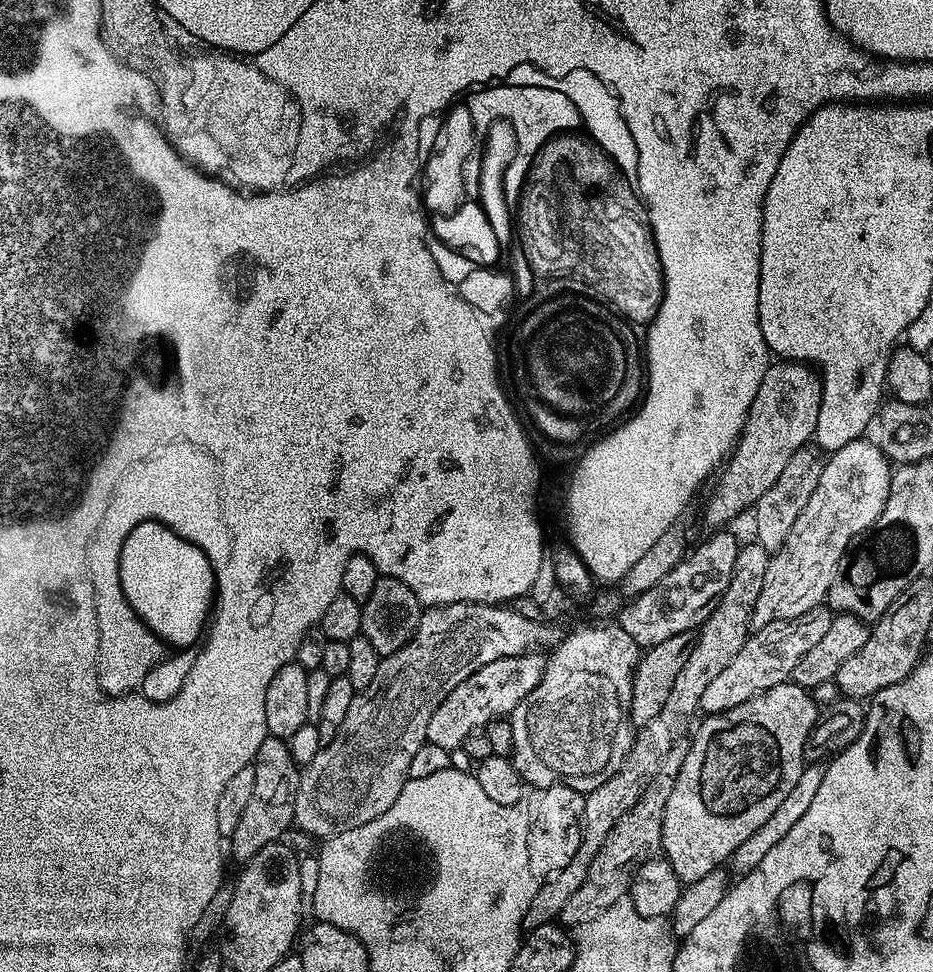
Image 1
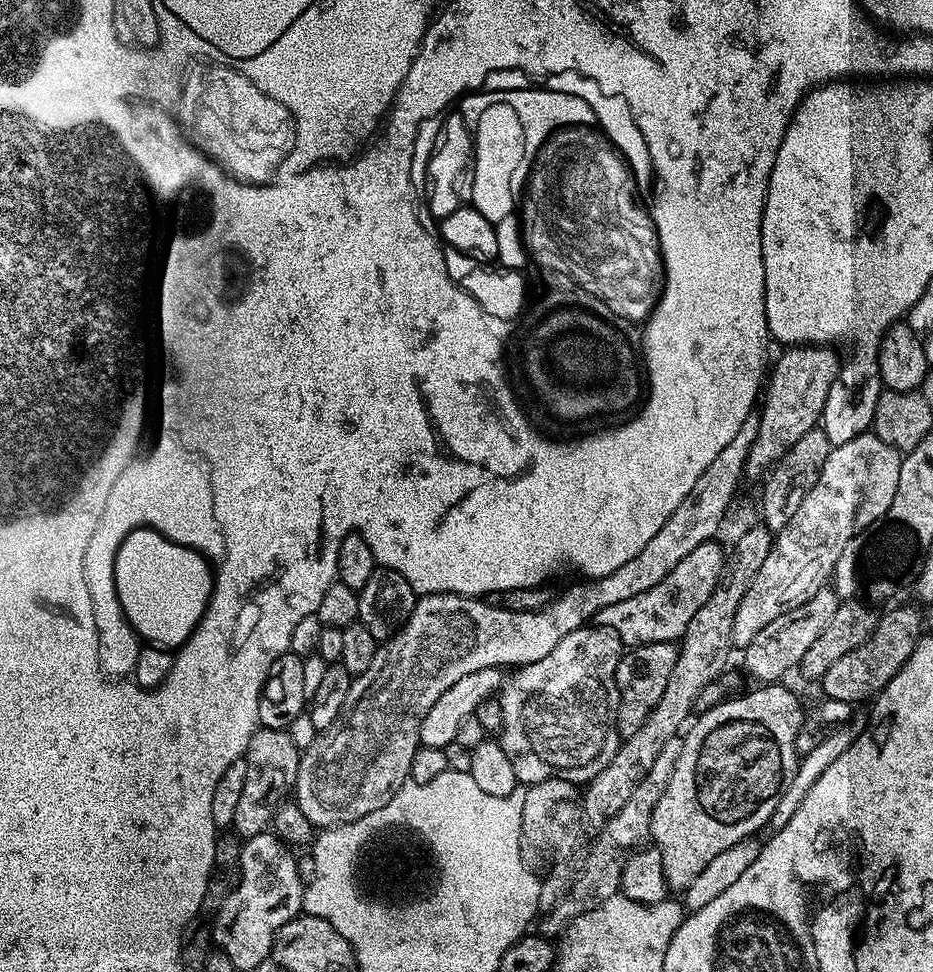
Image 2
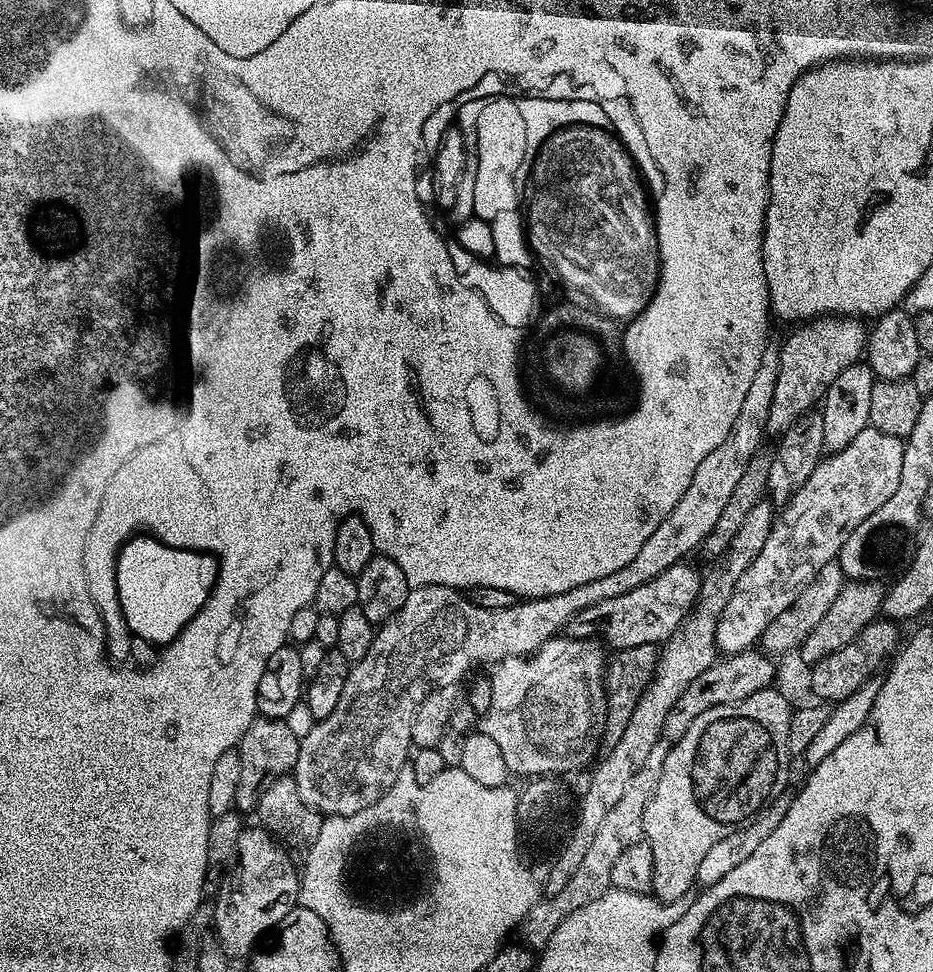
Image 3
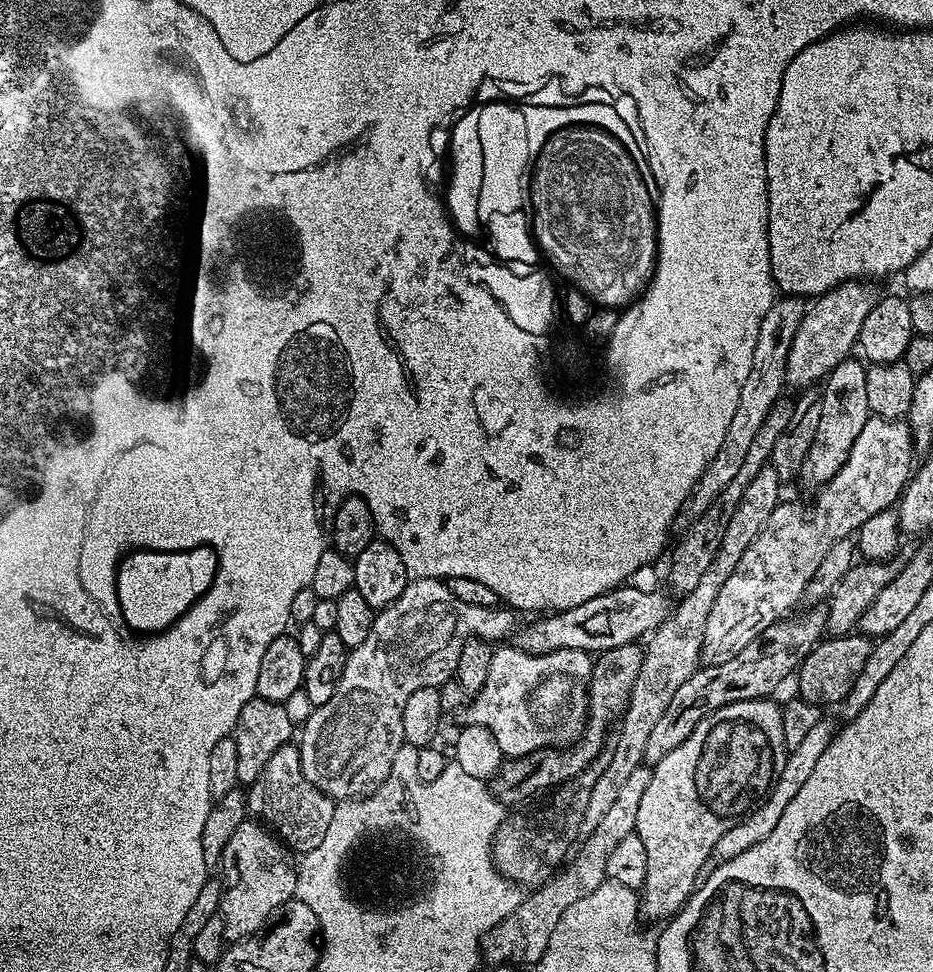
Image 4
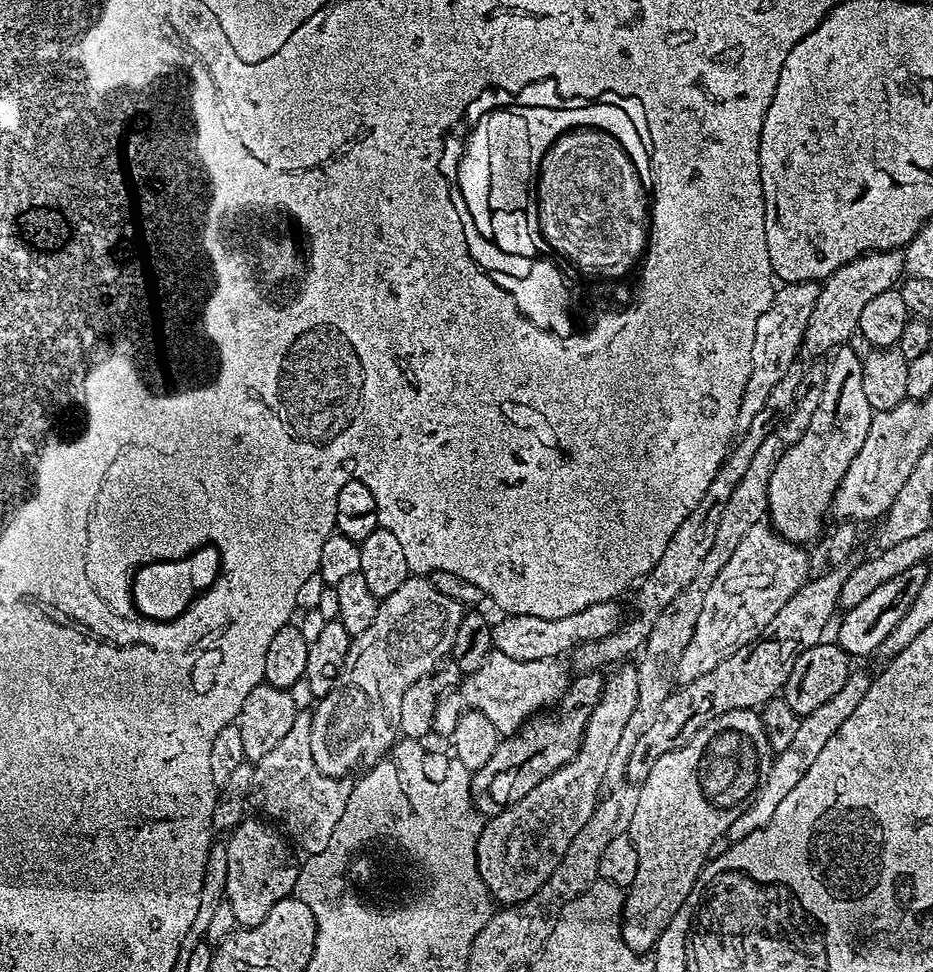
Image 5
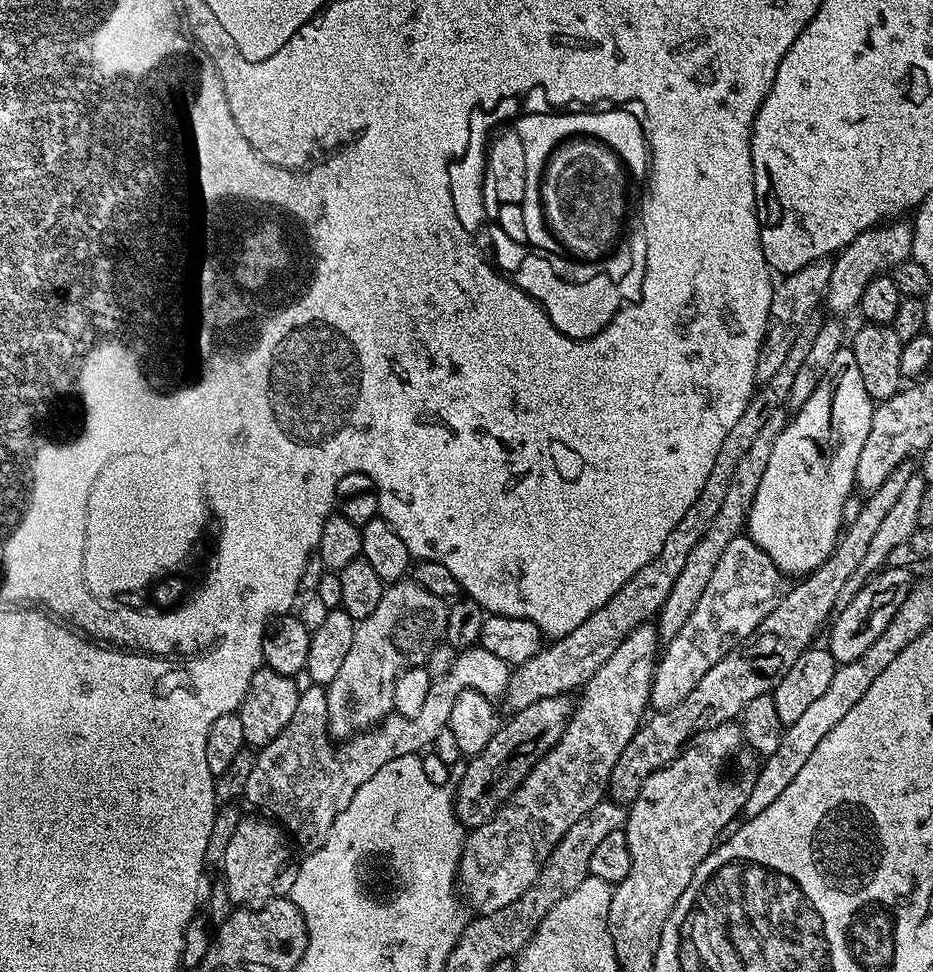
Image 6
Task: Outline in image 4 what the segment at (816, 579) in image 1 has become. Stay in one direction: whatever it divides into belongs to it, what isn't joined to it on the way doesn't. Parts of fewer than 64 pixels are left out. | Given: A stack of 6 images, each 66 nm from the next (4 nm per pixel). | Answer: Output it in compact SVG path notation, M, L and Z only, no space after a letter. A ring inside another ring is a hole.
M869 415L866 426L862 426L862 434L858 434L858 438L854 442L854 446L848 452L846 462L842 466L842 470L838 470L838 474L834 474L834 478L822 485L820 492L816 496L816 501L803 512L796 504L787 504L781 502L776 505L774 514L770 514L770 522L766 522L766 526L762 526L762 530L758 534L758 538L754 538L754 542L750 542L750 546L746 550L746 554L742 554L742 558L738 561L738 566L734 566L734 574L730 574L730 578L726 578L726 582L722 586L722 590L718 590L718 598L714 598L714 610L710 610L710 618L706 618L706 634L702 638L702 650L700 651L701 661L705 665L721 664L722 662L730 662L730 658L734 658L734 654L738 654L738 650L746 650L746 646L750 646L750 642L754 642L754 638L758 638L761 634L775 624L778 620L783 620L793 611L792 608L799 600L802 600L806 586L815 574L815 570L821 565L822 559L829 553L834 543L838 543L840 539L846 539L853 534L859 533L860 527L870 518L874 518L874 514L879 512L887 512L899 501L901 493L908 485L909 477L914 472L914 460L912 464L912 452L914 453L914 437L911 428L903 419L884 420L880 416Z

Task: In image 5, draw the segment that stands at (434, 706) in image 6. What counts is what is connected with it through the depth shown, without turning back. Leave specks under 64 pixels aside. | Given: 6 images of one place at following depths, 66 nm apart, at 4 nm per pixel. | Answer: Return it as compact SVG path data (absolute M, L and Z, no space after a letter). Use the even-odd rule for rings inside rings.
M490 651L476 670L463 677L458 688L437 699L432 732L444 738L451 737L460 713L469 710L486 714L486 718L494 722L501 737L519 732L526 721L531 720L541 710L555 705L568 691L569 669L564 669L560 663L559 659L518 662L514 658L506 658L506 654L501 652ZM297 711L293 726L283 735L278 746L254 764L250 804L252 808L265 812L260 814L267 817L297 849L300 847L308 856L317 856L330 846L334 826L338 826L338 818L342 818L346 810L352 784L322 774L318 766L314 766L310 754L311 733L311 715L307 711Z

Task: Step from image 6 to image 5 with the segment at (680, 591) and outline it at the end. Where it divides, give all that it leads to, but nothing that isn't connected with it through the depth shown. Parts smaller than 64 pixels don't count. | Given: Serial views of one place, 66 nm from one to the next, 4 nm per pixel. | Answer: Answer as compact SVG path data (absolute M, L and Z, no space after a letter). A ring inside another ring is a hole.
M776 434L768 435L762 446L758 446L750 466L746 466L746 474L742 474L738 486L734 486L734 494L730 494L730 502L726 502L726 510L722 510L722 522L718 522L714 542L711 543L710 550L707 551L706 558L698 569L698 574L694 574L694 578L690 578L690 586L686 586L686 590L682 590L678 598L674 598L674 602L670 602L670 606L666 606L662 614L658 614L639 653L640 664L635 665L638 674L638 706L634 706L634 714L630 714L630 722L626 722L626 730L622 730L622 738L610 758L610 770L606 770L605 785L615 786L625 783L634 745L638 742L638 738L642 738L642 733L650 726L650 722L654 722L658 710L662 710L662 702L666 702L666 698L674 690L676 665L680 663L682 650L686 650L690 637L694 635L698 614L702 614L702 605L710 586L714 586L714 578L718 578L722 566L730 562L730 554L738 550L738 542L746 538L750 526L761 523L767 517L770 474L774 474L776 459L780 455L782 455L782 443L779 437Z

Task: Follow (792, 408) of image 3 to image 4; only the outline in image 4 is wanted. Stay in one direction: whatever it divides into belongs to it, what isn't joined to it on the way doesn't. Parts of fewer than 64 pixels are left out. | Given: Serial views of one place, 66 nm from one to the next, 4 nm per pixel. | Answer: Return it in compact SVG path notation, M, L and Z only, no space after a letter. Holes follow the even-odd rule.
M847 280L844 284L839 284L837 288L832 288L830 291L815 297L805 307L802 326L798 326L798 334L794 334L794 342L790 342L790 354L786 358L786 378L784 382L789 389L803 390L812 385L819 385L823 376L830 375L851 354L852 348L854 352L866 314L882 297L881 290L879 291L872 284L875 283L865 282L864 280Z

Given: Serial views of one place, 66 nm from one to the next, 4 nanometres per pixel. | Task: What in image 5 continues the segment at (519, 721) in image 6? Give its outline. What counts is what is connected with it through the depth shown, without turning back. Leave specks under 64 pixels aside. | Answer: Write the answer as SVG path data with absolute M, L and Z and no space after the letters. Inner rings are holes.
M599 671L577 675L571 681L568 691L560 697L555 710L533 716L519 732L501 739L494 754L490 754L486 761L486 766L472 773L472 781L468 787L471 807L481 817L496 816L504 808L518 802L518 798L526 798L526 794L530 794L530 790L534 790L534 786L538 786L542 778L570 762L572 755L580 750L588 713L599 702L604 681L605 677Z

